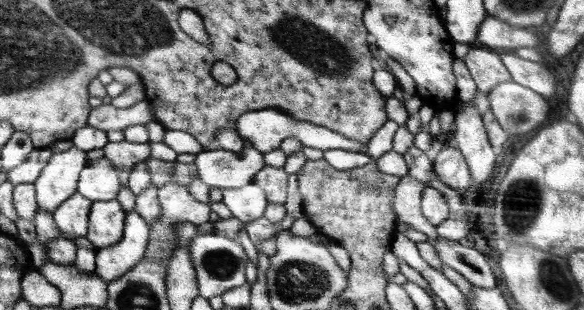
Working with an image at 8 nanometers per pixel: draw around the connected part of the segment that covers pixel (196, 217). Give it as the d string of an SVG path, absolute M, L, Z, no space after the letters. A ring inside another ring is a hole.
M172 181L167 185L159 188L158 191L159 207L161 207L161 216L149 226L149 242L141 263L163 263L168 262L175 248L178 245L178 237L176 237L176 230L178 225L191 223L195 226L199 226L210 222L211 209L208 203L197 202L193 195L189 194L189 189L184 185L177 185Z

